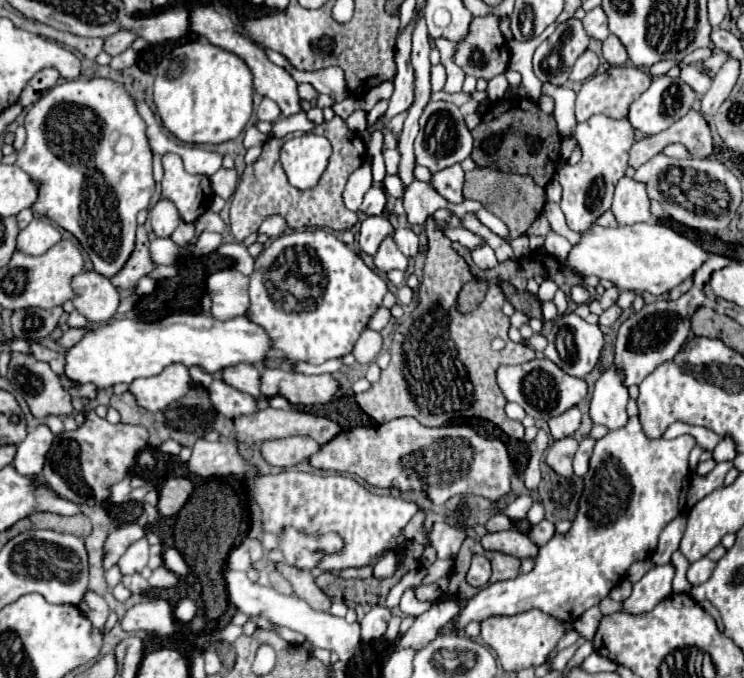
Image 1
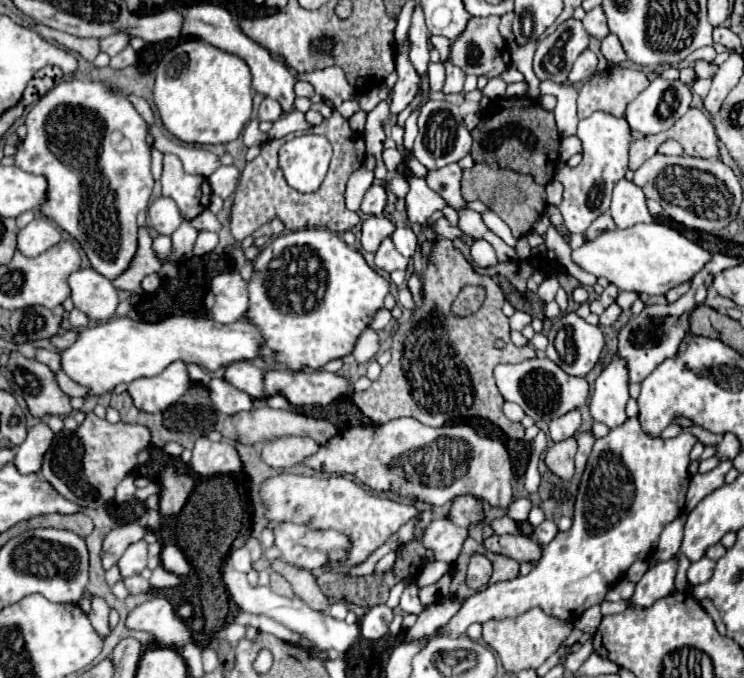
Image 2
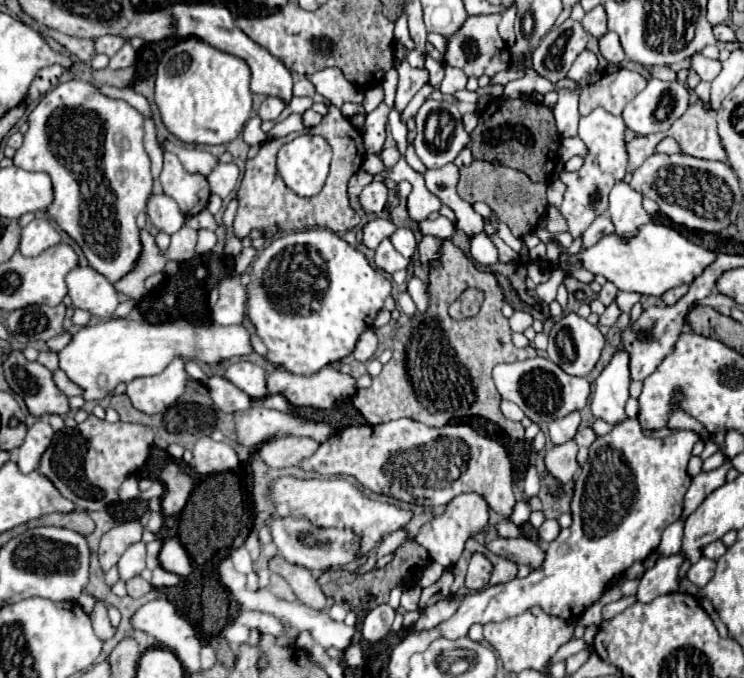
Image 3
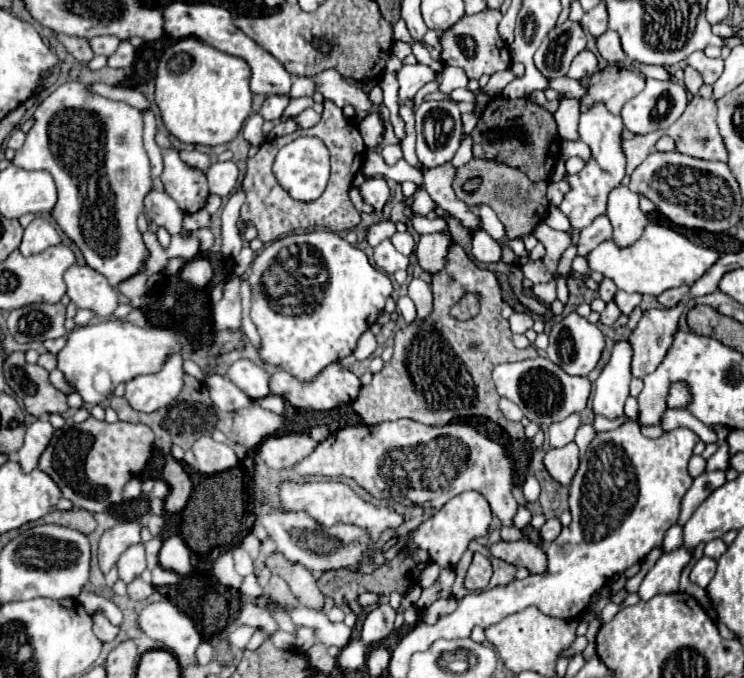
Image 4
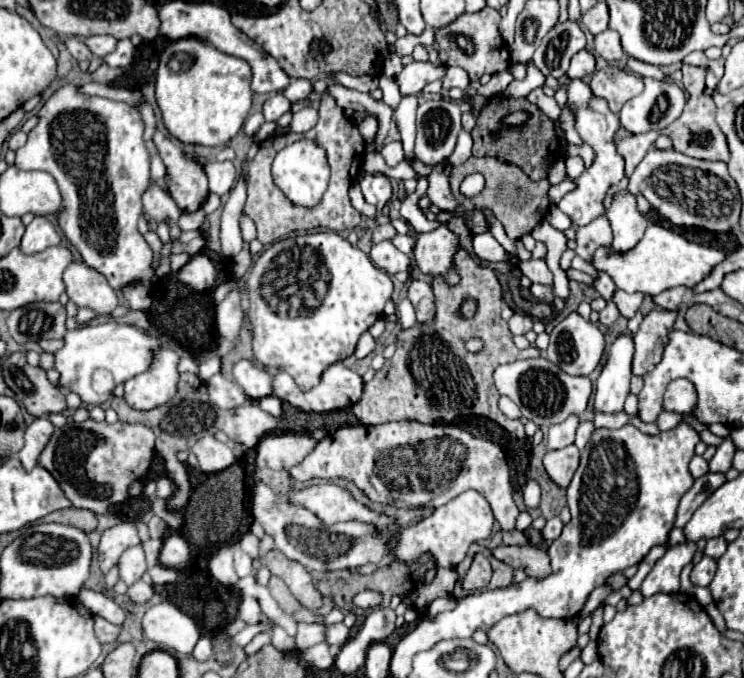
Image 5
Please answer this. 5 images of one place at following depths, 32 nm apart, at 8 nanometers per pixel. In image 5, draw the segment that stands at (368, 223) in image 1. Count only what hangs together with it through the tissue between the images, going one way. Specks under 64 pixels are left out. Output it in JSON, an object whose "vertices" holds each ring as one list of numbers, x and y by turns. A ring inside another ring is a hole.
{"vertices":[[380,224,374,234,372,234,372,242,382,242,382,240,392,240,396,236,396,230,392,224]]}

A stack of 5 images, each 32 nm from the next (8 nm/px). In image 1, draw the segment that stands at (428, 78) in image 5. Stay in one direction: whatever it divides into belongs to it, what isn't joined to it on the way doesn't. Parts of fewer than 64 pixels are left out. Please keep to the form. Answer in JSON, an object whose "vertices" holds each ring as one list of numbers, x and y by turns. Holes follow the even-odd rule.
{"vertices":[[416,16,412,18,412,22,408,24,408,28,404,30,402,36,396,40,396,51,395,51,395,64,396,64,396,74,398,74,398,82,394,80,394,94,392,94,392,98,390,98,390,106,388,106,388,112,384,114,384,118,382,120,378,120,376,122,376,128,382,128,384,126,384,122,388,122,390,118,394,118,396,114,400,114,400,112,404,112,410,104,412,104,412,94,414,94,414,69,412,64,410,63,410,54,412,47,412,28,414,28,414,20,416,20]]}

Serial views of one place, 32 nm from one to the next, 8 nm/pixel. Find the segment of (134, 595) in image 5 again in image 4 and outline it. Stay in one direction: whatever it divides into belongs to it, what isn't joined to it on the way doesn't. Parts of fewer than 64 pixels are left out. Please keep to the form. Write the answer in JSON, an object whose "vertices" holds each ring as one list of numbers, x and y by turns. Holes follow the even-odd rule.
{"vertices":[[136,578,134,582,128,584,128,596,132,600,146,600,146,598,152,596,152,592,154,592,154,586,144,582,142,578]]}

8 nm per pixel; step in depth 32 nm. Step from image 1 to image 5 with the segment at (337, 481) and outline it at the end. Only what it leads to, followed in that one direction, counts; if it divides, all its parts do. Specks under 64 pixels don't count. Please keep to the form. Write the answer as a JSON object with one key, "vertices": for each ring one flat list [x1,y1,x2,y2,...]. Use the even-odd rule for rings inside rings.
{"vertices":[[320,484,304,490,290,492,290,502,298,502,314,512,324,524,336,524,344,520,360,520,374,524,376,528,386,528,390,518,380,512,372,512,370,508,358,504,346,490,336,484]]}

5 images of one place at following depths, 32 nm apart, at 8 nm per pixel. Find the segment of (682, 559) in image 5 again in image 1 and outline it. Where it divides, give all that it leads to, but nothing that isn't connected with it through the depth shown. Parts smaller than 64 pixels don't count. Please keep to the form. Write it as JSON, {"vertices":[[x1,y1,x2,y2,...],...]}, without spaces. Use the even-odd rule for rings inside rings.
{"vertices":[[662,564,648,570,640,582,634,584,630,598,624,600,624,610,630,614,642,614,652,610,660,600,672,594,672,578,674,578,674,564]]}

